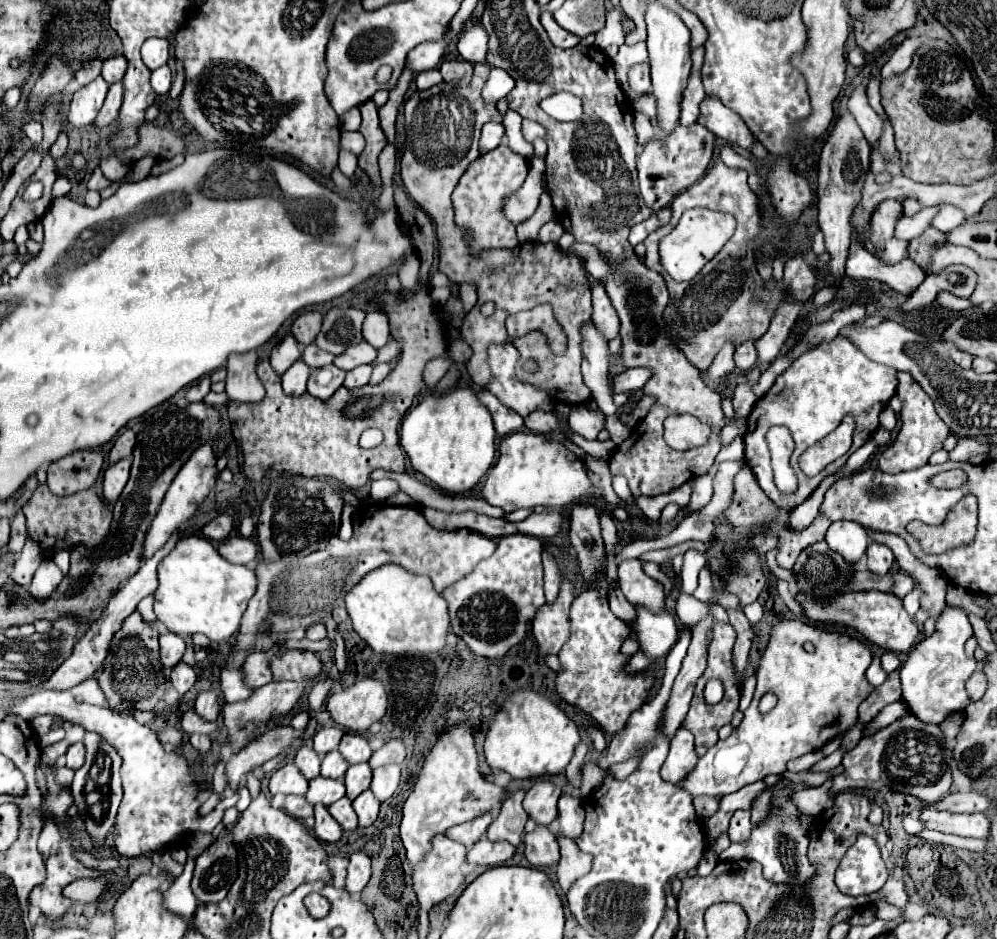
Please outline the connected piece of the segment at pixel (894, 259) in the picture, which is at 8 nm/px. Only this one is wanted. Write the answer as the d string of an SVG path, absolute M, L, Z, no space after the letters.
M885 199L877 205L873 217L871 217L871 245L873 253L879 257L883 263L899 263L903 261L909 253L907 241L895 239L895 223L903 215L903 205L897 199Z

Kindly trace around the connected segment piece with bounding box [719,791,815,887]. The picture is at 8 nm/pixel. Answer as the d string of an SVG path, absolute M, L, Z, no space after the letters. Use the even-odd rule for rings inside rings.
M781 791L773 797L773 813L757 827L753 827L747 843L731 843L721 855L721 861L753 859L763 865L763 877L771 883L787 883L791 887L807 887L815 877L815 867L807 859L809 837L799 825L799 809L791 803L791 793Z

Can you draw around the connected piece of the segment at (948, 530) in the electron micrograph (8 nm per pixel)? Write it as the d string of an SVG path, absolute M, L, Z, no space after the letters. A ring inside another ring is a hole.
M967 495L953 507L941 527L928 527L921 521L910 522L906 530L919 541L925 553L943 553L951 547L973 541L977 527L977 497Z

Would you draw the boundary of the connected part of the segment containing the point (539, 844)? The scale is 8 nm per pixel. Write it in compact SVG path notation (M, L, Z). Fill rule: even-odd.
M543 825L525 835L525 859L533 867L555 867L559 863L557 837Z

